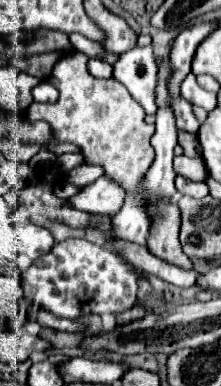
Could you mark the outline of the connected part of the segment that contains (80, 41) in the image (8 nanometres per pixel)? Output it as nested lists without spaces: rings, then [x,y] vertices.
[[[74,32],[74,34],[70,34],[70,42],[80,50],[80,52],[84,52],[84,54],[88,54],[90,58],[94,58],[96,54],[96,42],[92,42],[92,40],[88,40],[88,38],[84,38],[82,34],[78,34],[78,32]]]

